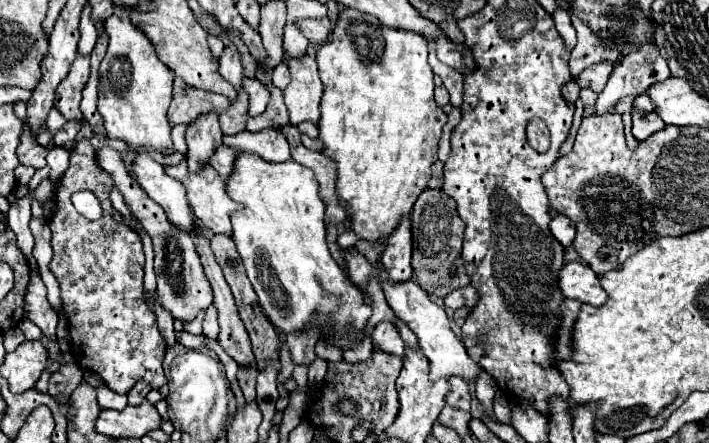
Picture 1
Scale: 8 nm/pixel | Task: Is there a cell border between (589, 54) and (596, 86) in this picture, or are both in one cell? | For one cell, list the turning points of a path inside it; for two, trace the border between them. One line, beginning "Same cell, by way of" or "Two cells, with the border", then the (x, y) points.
Two cells, with the border (576, 78), (578, 75), (580, 75), (582, 71), (584, 71), (584, 69), (586, 69), (586, 67), (595, 65), (596, 63), (610, 62), (614, 64)

